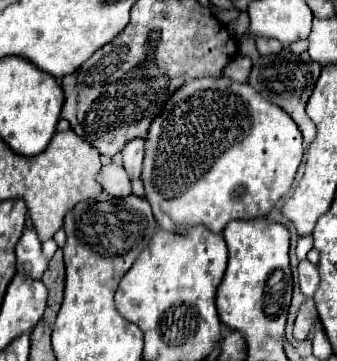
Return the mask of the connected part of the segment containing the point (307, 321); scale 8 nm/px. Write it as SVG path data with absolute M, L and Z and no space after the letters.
M305 298L305 302L301 304L299 308L299 314L297 314L297 320L295 320L295 338L297 340L305 340L311 332L311 328L315 326L317 322L317 308L315 308L315 302L313 298Z

